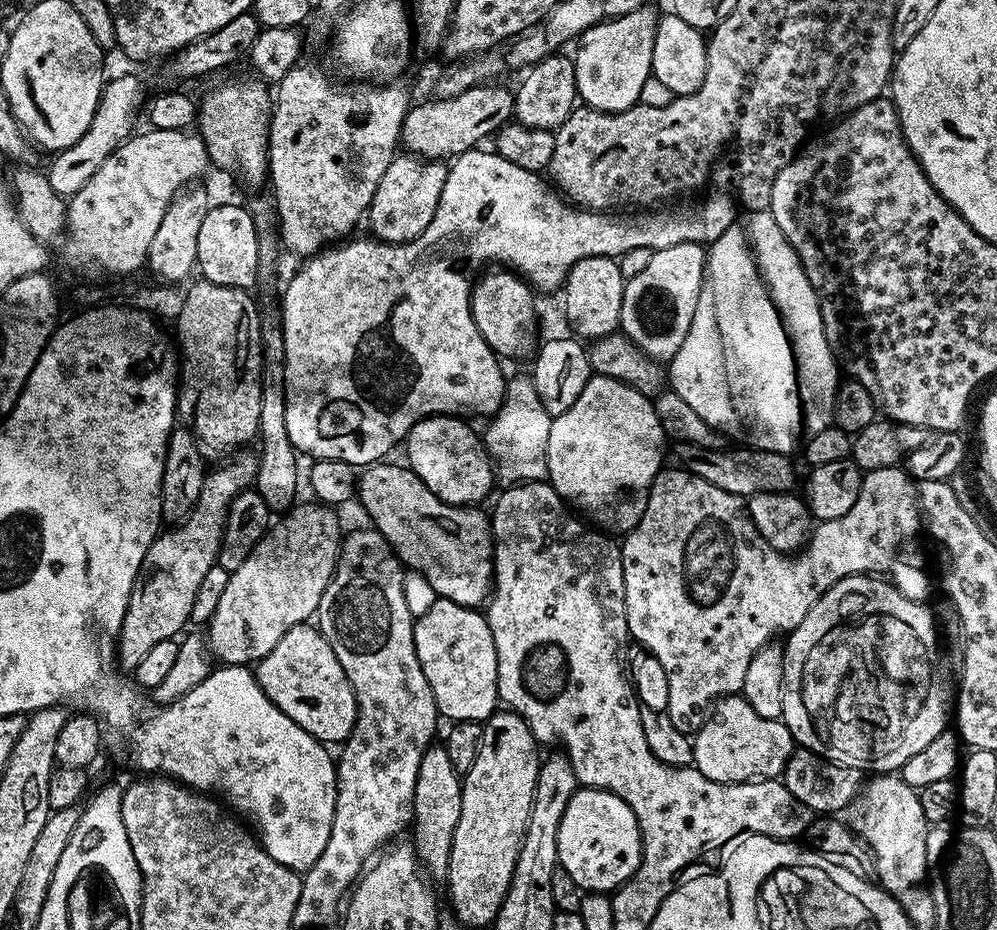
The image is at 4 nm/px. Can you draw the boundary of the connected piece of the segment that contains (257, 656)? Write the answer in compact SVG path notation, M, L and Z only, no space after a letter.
M300 502L291 510L285 511L279 517L281 520L277 519L269 527L258 546L254 546L250 558L246 558L246 562L242 562L238 570L228 573L226 590L222 590L218 610L214 610L206 625L208 650L221 665L255 665L266 658L266 654L270 654L270 650L274 650L278 642L282 642L282 634L286 634L294 626L309 623L319 613L322 594L326 594L326 586L336 569L336 557L340 555L342 531L340 532L340 520L332 513L335 511L329 505L311 503Z

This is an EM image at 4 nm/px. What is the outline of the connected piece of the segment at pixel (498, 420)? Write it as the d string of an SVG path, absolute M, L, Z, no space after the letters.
M531 375L516 376L504 386L504 405L496 411L496 415L487 421L488 429L483 429L482 439L488 455L492 457L492 466L497 477L505 481L505 485L544 482L548 478L546 462L546 446L550 442L550 426L552 417L542 406L542 398L538 398L538 390L534 386Z

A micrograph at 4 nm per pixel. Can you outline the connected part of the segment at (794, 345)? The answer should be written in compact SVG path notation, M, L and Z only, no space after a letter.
M745 211L737 215L736 221L717 240L707 245L704 285L700 288L698 306L694 310L694 322L690 322L690 330L678 354L674 354L674 358L667 365L666 380L671 391L677 392L705 422L710 422L715 432L728 438L733 436L736 439L733 441L743 442L754 448L792 454L795 453L795 448L797 451L801 447L805 438L818 434L818 430L826 430L833 423L832 411L836 401L836 389L842 383L842 372L824 333L820 303L814 294L814 286L810 286L810 278L806 278L806 270L802 270L798 254L792 249L790 242L786 242L786 234L778 230L778 222L774 222L771 211Z

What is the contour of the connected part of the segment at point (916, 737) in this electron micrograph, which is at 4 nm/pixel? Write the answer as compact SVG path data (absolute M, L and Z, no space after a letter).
M876 574L863 576L847 576L838 581L830 590L810 606L806 618L791 632L787 633L788 644L784 649L784 689L782 690L782 719L790 730L793 741L799 747L809 748L818 753L824 760L832 760L847 768L856 768L861 774L892 774L899 770L910 758L910 754L918 754L938 734L945 731L950 720L950 709L954 704L954 660L948 657L944 649L944 640L940 637L940 624L934 613L928 609L927 603L911 600L897 590L895 584Z

